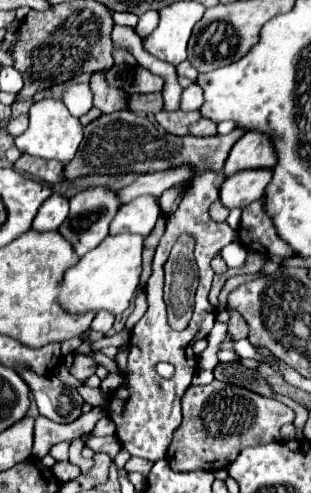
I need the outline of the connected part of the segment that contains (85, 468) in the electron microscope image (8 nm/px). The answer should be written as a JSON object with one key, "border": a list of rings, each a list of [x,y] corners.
{"border":[[[74,439],[69,447],[69,461],[70,463],[80,467],[82,473],[88,473],[91,469],[89,466],[89,460],[81,457],[81,451],[84,447],[83,442],[80,439]]]}

